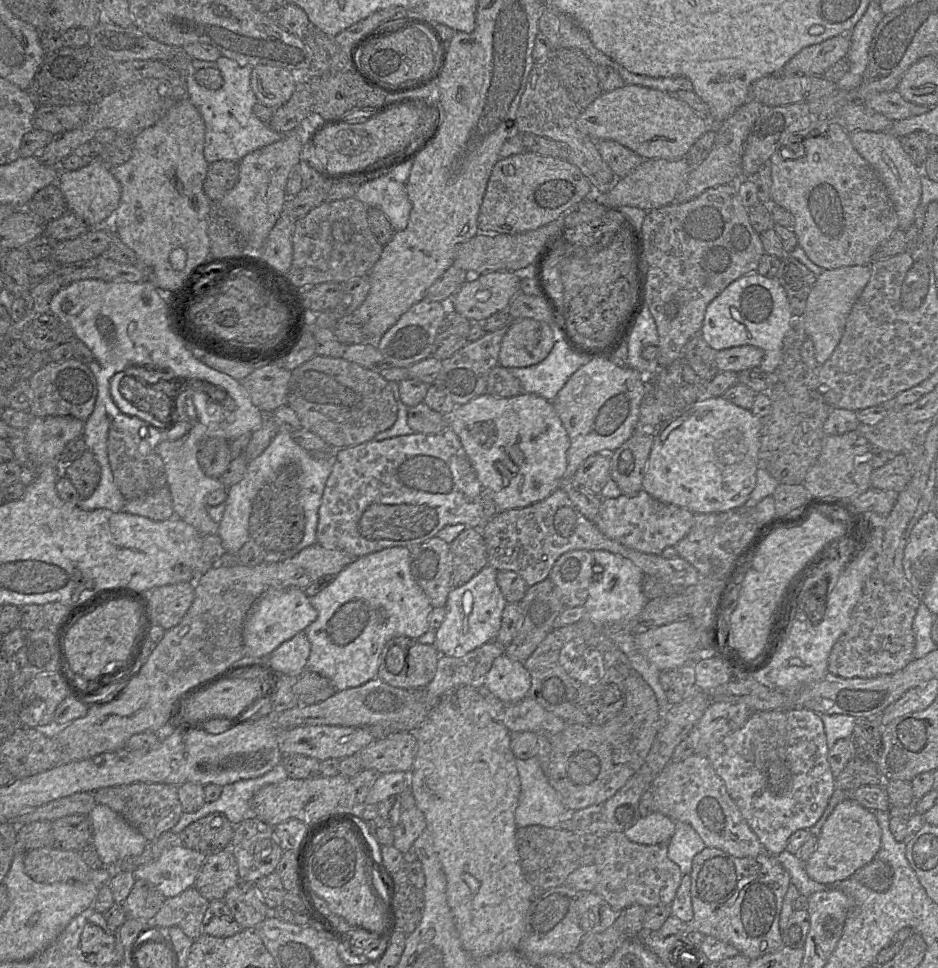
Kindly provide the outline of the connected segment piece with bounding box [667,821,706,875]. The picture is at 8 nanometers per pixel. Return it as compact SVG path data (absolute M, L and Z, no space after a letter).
M675 821L675 832L669 841L667 853L683 875L691 874L694 857L705 847L705 843L691 825Z

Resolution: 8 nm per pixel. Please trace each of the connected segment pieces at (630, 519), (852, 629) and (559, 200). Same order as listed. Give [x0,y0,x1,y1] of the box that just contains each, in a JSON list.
[[593,490,694,555],[828,569,921,678],[479,151,594,234]]

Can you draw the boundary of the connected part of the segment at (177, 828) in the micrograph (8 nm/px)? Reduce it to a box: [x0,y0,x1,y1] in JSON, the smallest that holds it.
[170,763,288,834]

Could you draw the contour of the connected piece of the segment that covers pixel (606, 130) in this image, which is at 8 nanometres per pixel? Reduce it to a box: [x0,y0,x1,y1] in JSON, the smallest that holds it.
[578,85,710,161]

